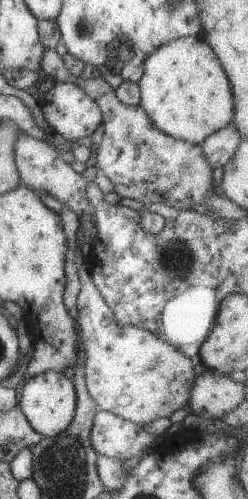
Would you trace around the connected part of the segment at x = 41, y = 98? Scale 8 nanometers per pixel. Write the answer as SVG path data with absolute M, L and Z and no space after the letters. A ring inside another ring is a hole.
M56 81L48 93L36 94L38 104L42 108L44 118L52 132L58 133L64 140L74 142L92 136L103 124L101 108L96 100L90 98L83 88L72 83Z

